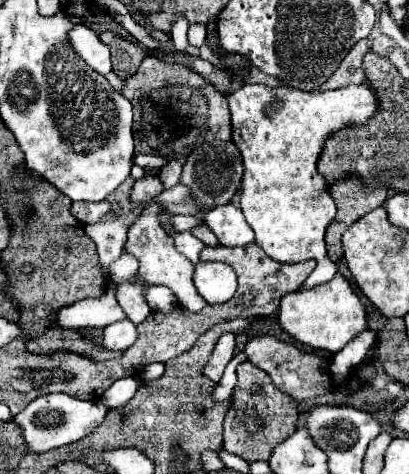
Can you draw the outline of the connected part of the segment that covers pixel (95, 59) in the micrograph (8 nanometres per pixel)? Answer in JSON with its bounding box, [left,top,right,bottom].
[70,25,112,75]

